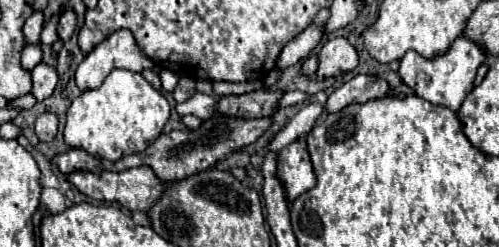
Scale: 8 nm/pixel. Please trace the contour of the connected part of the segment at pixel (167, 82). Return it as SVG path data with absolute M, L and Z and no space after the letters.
M160 70L160 80L162 80L162 88L166 92L172 92L176 88L176 84L178 84L178 76L174 72L170 72L170 70Z

